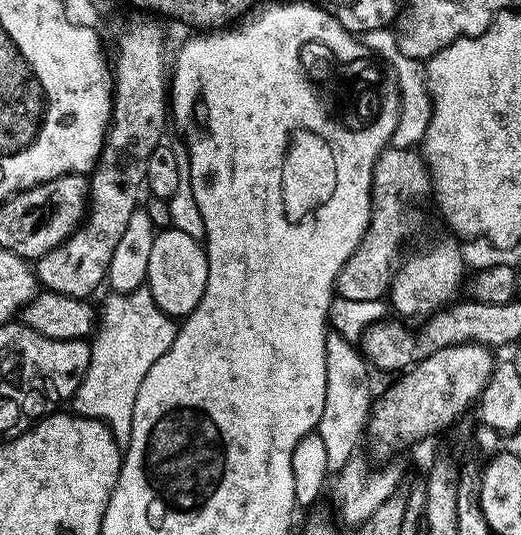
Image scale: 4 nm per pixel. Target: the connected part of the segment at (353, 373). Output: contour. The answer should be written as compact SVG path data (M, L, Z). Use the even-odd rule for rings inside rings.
M328 332L325 345L326 399L321 421L315 431L324 442L330 474L338 474L354 458L359 439L362 440L372 398L367 371L369 372L368 364L358 348L340 334Z

